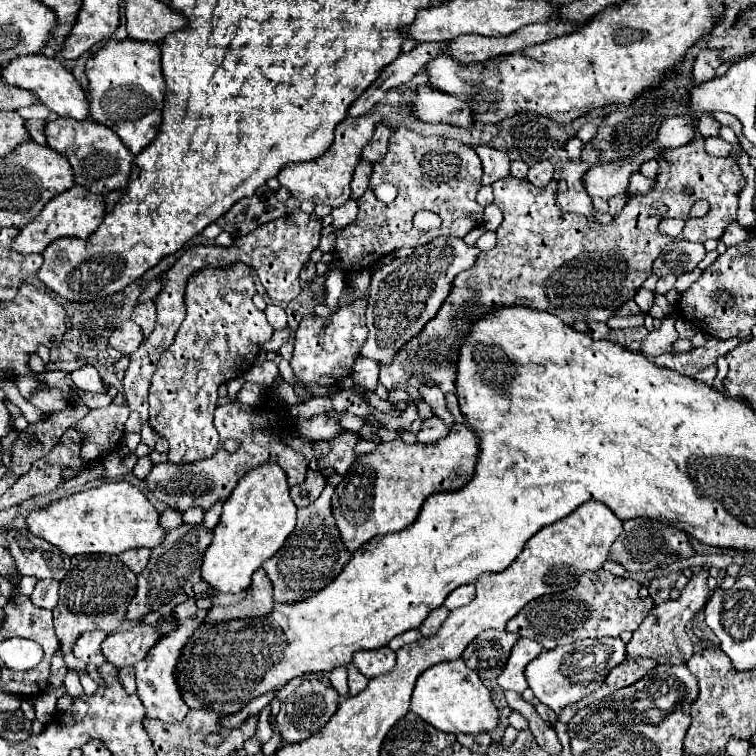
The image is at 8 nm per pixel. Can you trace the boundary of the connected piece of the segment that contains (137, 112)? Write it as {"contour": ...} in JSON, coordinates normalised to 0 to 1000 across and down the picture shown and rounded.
{"contour":[[[173,50],[157,56],[144,53],[115,79],[112,98],[118,106],[120,156],[144,167],[176,204],[184,204],[189,196],[194,196],[208,180],[218,130],[210,61]]]}

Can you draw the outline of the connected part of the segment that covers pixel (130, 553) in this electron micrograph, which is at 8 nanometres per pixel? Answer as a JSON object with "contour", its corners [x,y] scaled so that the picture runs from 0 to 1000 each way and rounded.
{"contour":[[[179,725],[179,728],[168,728],[168,730],[157,733],[157,738],[160,738],[160,743],[163,743],[165,749],[171,749],[179,759],[184,759],[184,757],[192,751],[192,746],[194,746],[197,733],[200,733],[197,725]]]}

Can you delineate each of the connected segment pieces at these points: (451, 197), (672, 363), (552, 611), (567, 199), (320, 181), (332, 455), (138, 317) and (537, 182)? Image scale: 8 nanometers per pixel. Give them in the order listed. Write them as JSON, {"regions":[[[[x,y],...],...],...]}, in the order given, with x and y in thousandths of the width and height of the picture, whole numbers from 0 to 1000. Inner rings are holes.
{"regions":[[[[541,177],[538,183],[517,180],[515,201],[507,212],[493,217],[491,249],[475,262],[475,283],[472,288],[446,304],[443,320],[443,344],[456,357],[478,357],[491,354],[501,347],[504,339],[516,336],[533,325],[560,325],[578,312],[604,312],[612,315],[620,304],[636,299],[639,275],[628,267],[628,257],[636,249],[636,212],[623,193],[586,185],[586,183],[560,183]],[[515,241],[525,249],[525,262],[517,270],[507,270],[493,257],[493,249]],[[554,278],[570,278],[583,286],[581,304],[549,304],[546,286]]],[[[940,447],[933,458],[927,460],[917,460],[909,468],[877,468],[866,474],[866,481],[874,487],[885,487],[893,489],[898,495],[906,495],[911,500],[917,500],[922,492],[927,492],[930,487],[935,487],[938,481],[946,481],[946,476],[951,471],[959,471],[964,463],[975,460],[980,455],[978,447],[967,447],[967,450],[948,450]]],[[[792,751],[769,762],[761,778],[753,778],[742,786],[724,786],[700,796],[694,807],[684,812],[684,817],[673,820],[673,828],[668,833],[694,844],[705,844],[708,849],[716,849],[724,860],[774,844],[819,841],[824,833],[840,836],[864,802],[861,791],[845,791],[845,778],[845,770],[835,765],[816,765]]],[[[776,188],[771,193],[766,214],[750,212],[742,220],[742,233],[737,238],[739,249],[737,249],[737,262],[734,262],[734,267],[742,278],[771,280],[776,288],[784,291],[787,275],[784,275],[784,267],[782,267],[782,262],[771,246],[771,233],[779,222],[784,222],[792,214],[792,206],[795,206],[795,201]]],[[[499,148],[475,153],[475,156],[459,153],[454,161],[446,164],[443,188],[427,206],[422,206],[419,212],[411,212],[411,214],[380,217],[366,230],[372,246],[380,246],[385,251],[388,262],[393,262],[393,265],[411,265],[417,270],[433,270],[438,275],[446,275],[446,272],[456,270],[464,262],[462,243],[464,243],[470,220],[478,214],[478,198],[491,185],[491,180],[496,175],[496,167],[501,161],[504,161],[504,151],[499,151]]],[[[454,571],[451,577],[440,579],[438,582],[438,590],[440,590],[438,598],[419,611],[422,622],[440,616],[446,622],[446,627],[456,627],[464,619],[464,614],[470,611],[467,593],[472,585],[475,585],[475,574],[467,574],[467,571]]],[[[202,397],[194,399],[194,402],[184,402],[184,405],[179,405],[179,410],[176,410],[176,415],[173,415],[173,423],[189,434],[189,442],[197,442],[197,439],[202,437],[202,431],[205,431]]],[[[718,212],[718,214],[710,214],[708,220],[700,222],[700,230],[697,230],[697,238],[705,243],[705,246],[724,246],[726,238],[731,235],[731,217],[726,212]]]]}

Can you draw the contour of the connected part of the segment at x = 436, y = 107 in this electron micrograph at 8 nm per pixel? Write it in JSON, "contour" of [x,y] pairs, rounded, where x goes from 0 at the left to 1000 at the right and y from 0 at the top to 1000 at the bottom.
{"contour":[[[557,114],[552,122],[552,138],[544,146],[560,161],[594,161],[602,167],[623,167],[626,148],[607,130],[594,130],[573,119],[570,114]]]}

